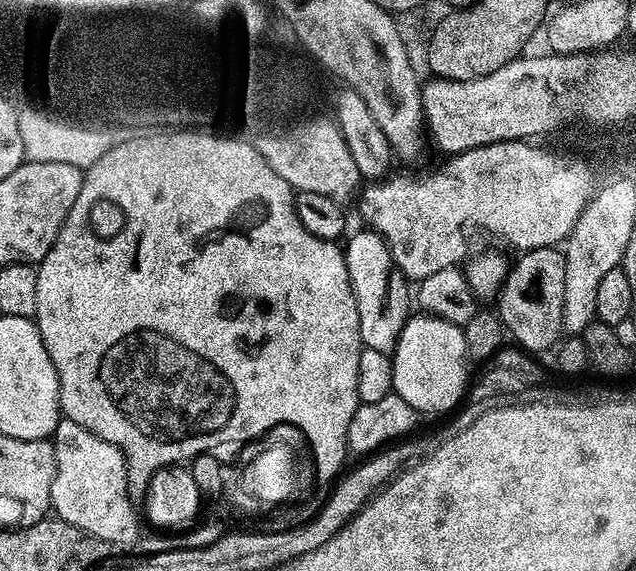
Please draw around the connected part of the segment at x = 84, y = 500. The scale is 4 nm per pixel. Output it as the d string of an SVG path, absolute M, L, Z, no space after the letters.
M61 418L50 438L56 450L51 510L79 531L107 543L134 542L140 523L136 520L137 504L128 494L128 466L121 451L110 441L94 437L90 429L82 429L82 425L65 418Z

